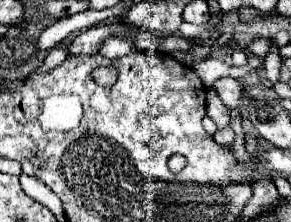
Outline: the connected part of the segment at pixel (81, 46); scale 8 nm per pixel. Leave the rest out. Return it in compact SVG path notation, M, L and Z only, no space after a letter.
M103 26L89 28L73 40L73 44L69 46L71 54L95 54L99 50L99 44L109 36L113 36L113 26L111 28L103 28Z

